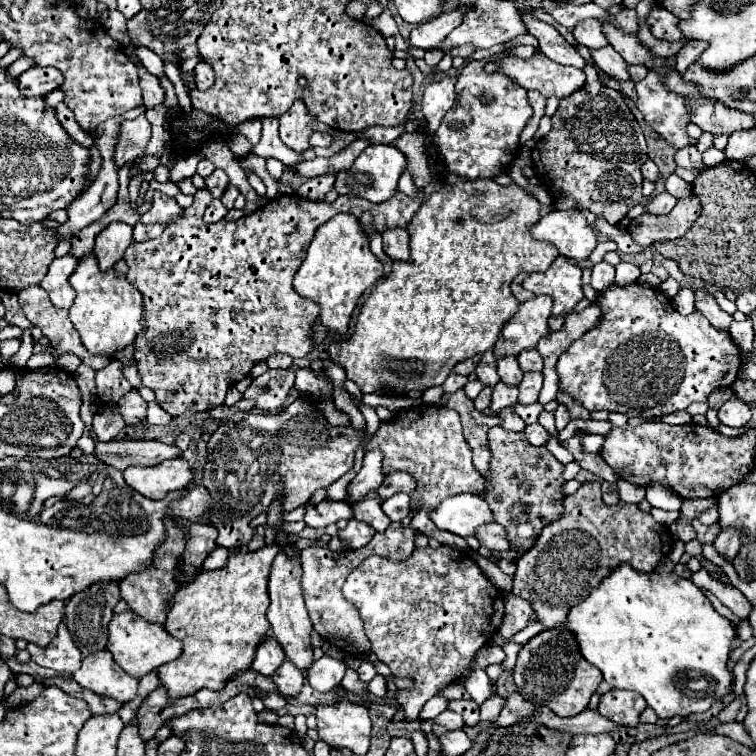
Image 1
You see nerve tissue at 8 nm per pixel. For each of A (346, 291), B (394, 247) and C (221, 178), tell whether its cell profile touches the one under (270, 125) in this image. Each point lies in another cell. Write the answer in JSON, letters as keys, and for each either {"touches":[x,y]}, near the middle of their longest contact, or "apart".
{"A":"apart","B":"apart","C":"apart"}

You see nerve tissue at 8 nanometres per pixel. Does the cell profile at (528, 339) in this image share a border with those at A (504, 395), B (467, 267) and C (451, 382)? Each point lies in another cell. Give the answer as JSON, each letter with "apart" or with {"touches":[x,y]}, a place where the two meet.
{"A":"apart","B":{"touches":[504,324]},"C":"apart"}

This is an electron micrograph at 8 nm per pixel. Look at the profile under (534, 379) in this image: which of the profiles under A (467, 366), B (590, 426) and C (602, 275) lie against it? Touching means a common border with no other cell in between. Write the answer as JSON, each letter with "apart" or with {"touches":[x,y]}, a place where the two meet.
{"A":"apart","B":"apart","C":"apart"}

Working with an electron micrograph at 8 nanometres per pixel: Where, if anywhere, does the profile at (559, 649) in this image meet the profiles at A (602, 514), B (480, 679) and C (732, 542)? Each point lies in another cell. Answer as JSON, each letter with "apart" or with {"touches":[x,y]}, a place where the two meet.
{"A":{"touches":[551,627]},"B":"apart","C":"apart"}

